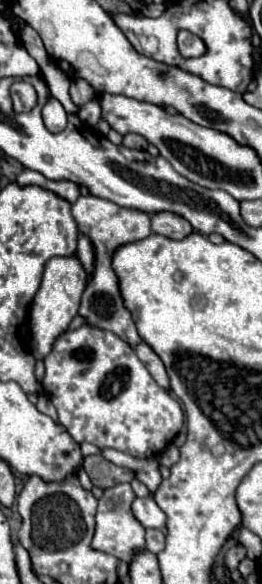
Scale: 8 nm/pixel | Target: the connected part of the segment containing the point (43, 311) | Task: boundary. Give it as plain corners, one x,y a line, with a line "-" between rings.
77,255
53,257
47,261
41,287
39,287
39,291
33,299
33,305
31,305
29,345
31,345
31,353
35,359
43,359
51,351
55,337
59,337
67,329
71,319
77,315
85,285
87,285
87,271
83,269

